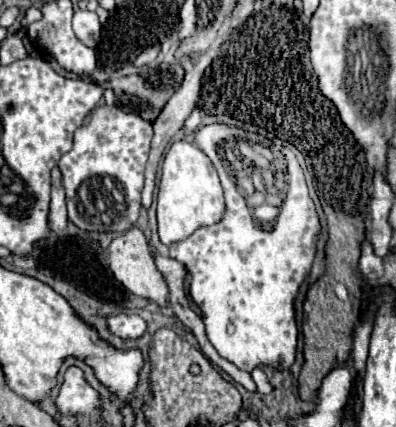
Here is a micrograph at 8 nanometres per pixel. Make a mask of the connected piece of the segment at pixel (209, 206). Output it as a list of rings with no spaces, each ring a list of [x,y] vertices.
[[[188,140],[174,142],[164,156],[156,214],[158,214],[158,234],[162,244],[184,240],[196,228],[216,224],[224,214],[224,196],[216,168],[208,160],[208,156]]]

